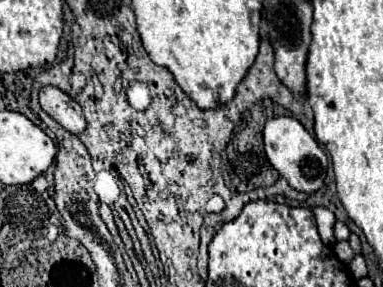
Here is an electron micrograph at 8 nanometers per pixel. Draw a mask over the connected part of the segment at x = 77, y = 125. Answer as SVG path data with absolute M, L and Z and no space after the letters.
M43 86L39 90L39 106L65 130L79 134L85 130L85 118L81 112L81 106L63 90L57 86Z

